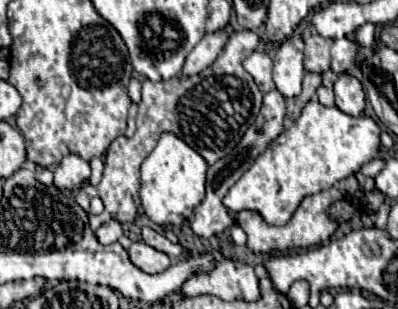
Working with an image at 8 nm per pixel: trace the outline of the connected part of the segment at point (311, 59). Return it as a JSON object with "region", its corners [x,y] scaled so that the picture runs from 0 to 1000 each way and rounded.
{"region":[[[776,97],[761,104],[766,129],[766,227],[786,239],[807,239],[827,227],[827,129],[807,123],[802,110],[781,110]]]}

